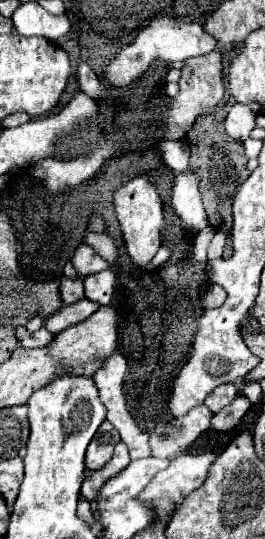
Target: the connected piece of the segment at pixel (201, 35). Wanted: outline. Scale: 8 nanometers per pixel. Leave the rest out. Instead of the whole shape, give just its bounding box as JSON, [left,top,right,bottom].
[104,16,218,88]

